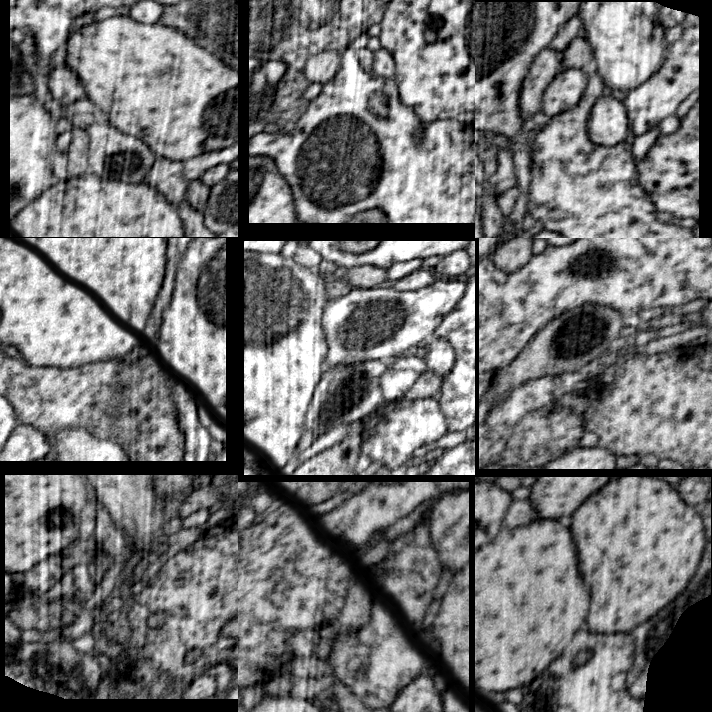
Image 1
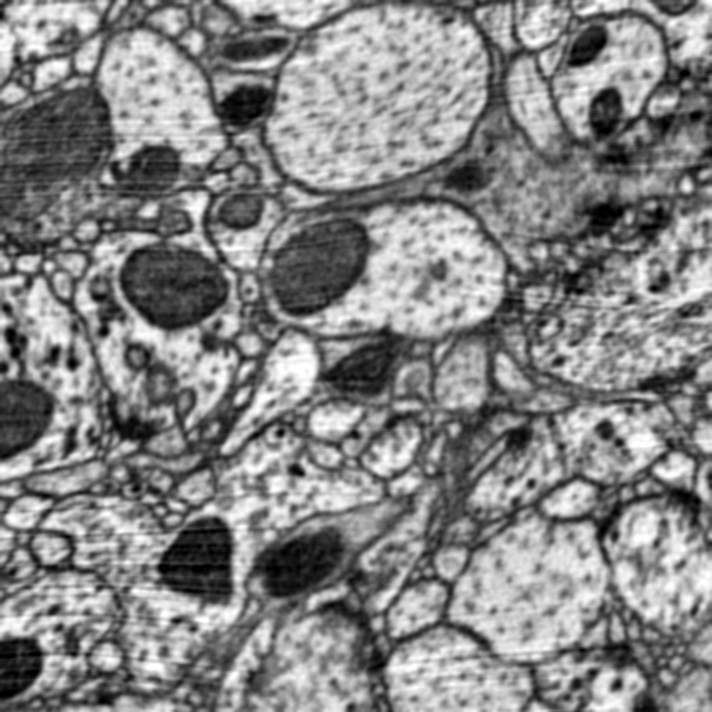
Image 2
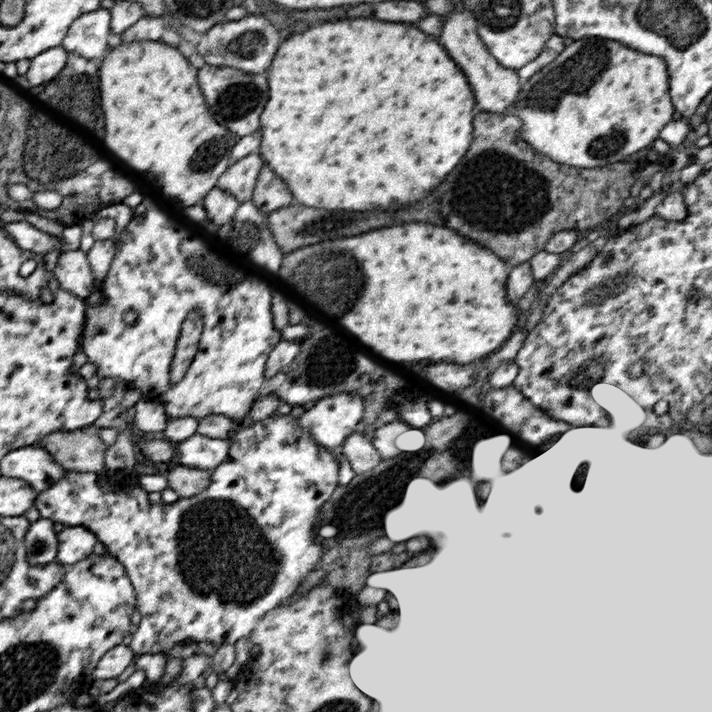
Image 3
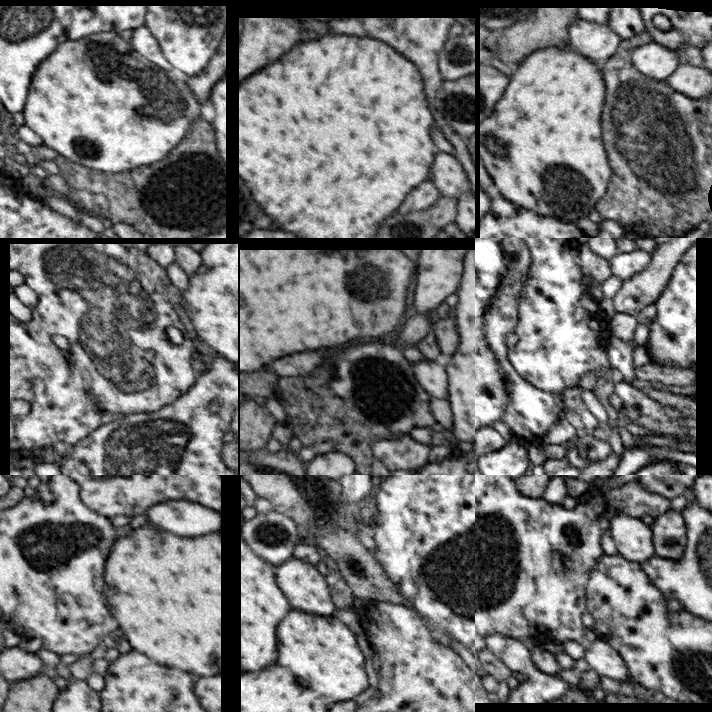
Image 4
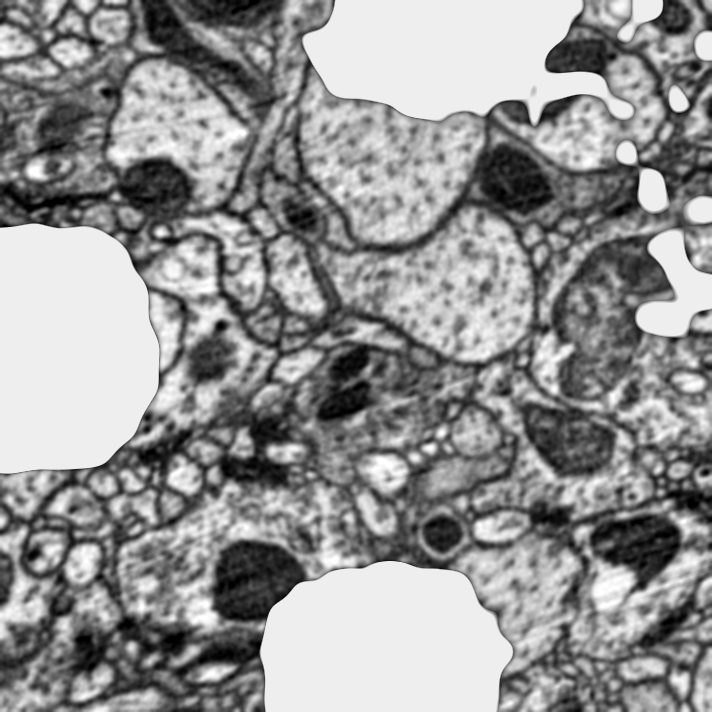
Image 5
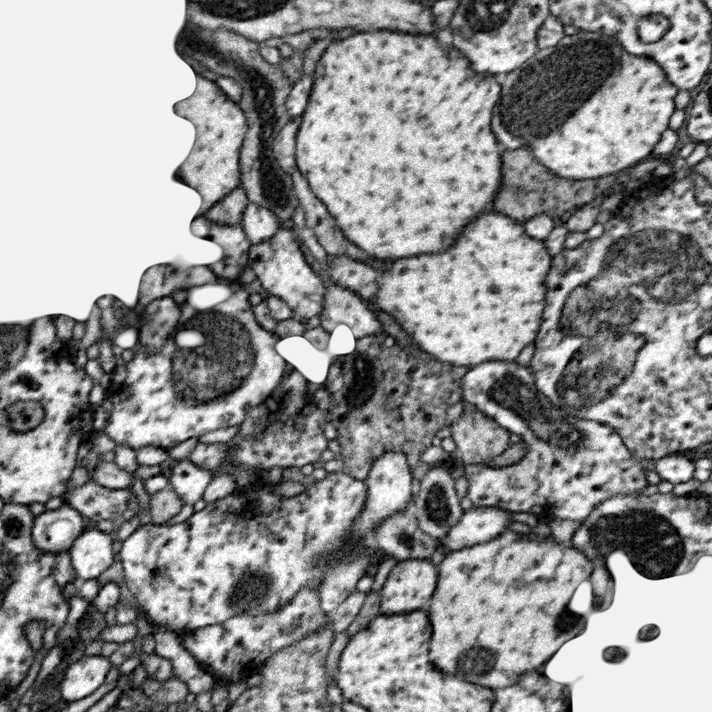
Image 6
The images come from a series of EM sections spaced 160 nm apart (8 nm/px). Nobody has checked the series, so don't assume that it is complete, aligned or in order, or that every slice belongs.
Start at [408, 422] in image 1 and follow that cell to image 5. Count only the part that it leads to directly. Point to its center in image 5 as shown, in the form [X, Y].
[385, 472]

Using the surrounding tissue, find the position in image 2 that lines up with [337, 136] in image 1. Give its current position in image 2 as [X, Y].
[145, 266]

